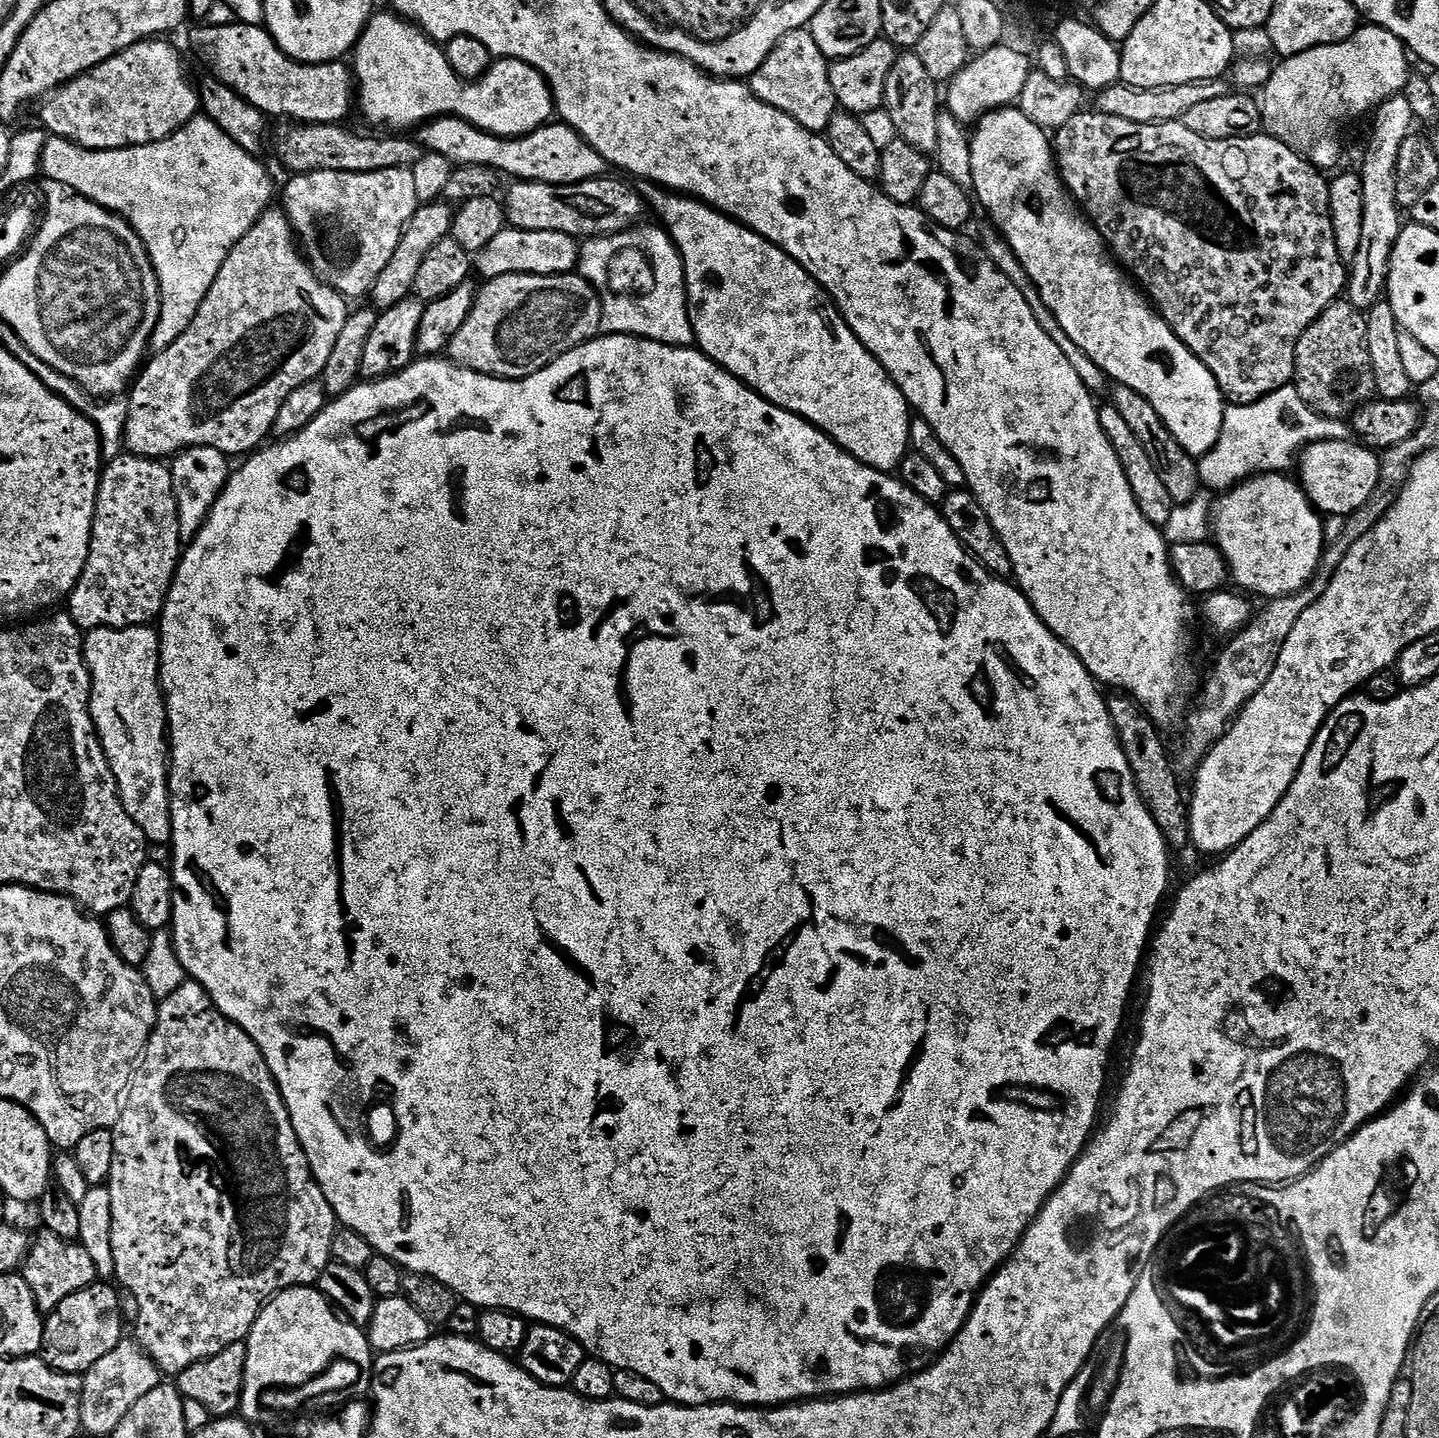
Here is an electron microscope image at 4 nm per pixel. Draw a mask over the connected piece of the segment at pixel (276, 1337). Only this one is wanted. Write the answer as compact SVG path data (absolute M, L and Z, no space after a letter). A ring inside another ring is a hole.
M312 1286L288 1288L285 1292L277 1292L275 1296L271 1297L254 1322L246 1343L248 1358L244 1371L244 1396L240 1399L243 1413L250 1411L251 1408L253 1411L260 1401L278 1386L299 1383L301 1380L308 1379L308 1376L320 1373L320 1368L324 1364L332 1362L335 1355L348 1356L351 1359L360 1360L360 1363L367 1363L367 1359L374 1355L365 1329L359 1324L345 1322L341 1319L328 1297Z

